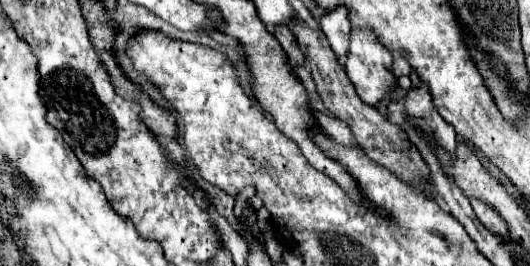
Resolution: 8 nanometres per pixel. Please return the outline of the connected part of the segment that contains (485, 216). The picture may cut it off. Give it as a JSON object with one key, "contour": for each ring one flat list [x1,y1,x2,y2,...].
{"contour":[[470,200,470,202,482,226,486,226,492,234,498,234,498,236,508,234,508,228,504,228,504,220,498,216,498,212,494,212,488,204,482,204,480,200]]}

